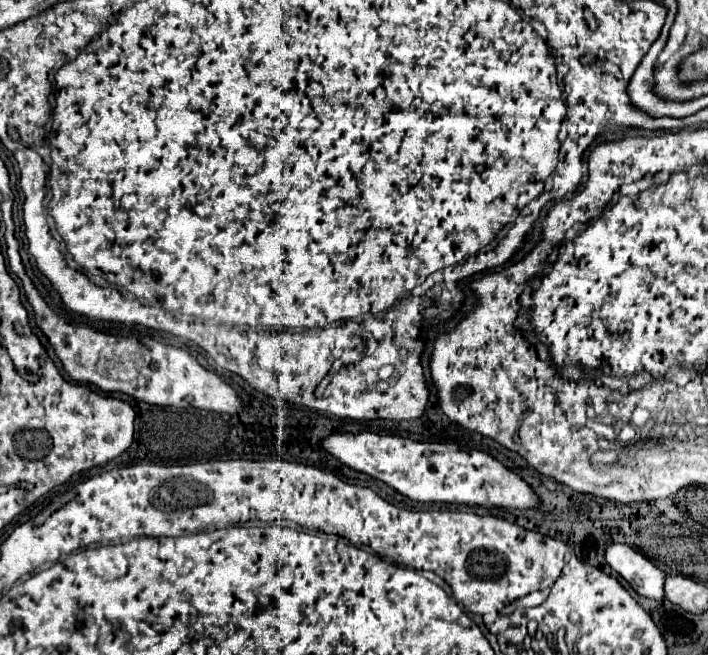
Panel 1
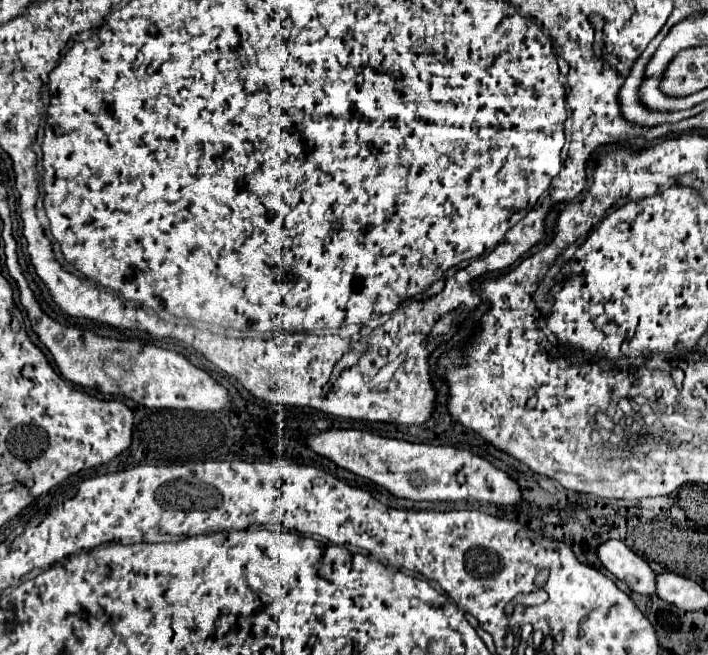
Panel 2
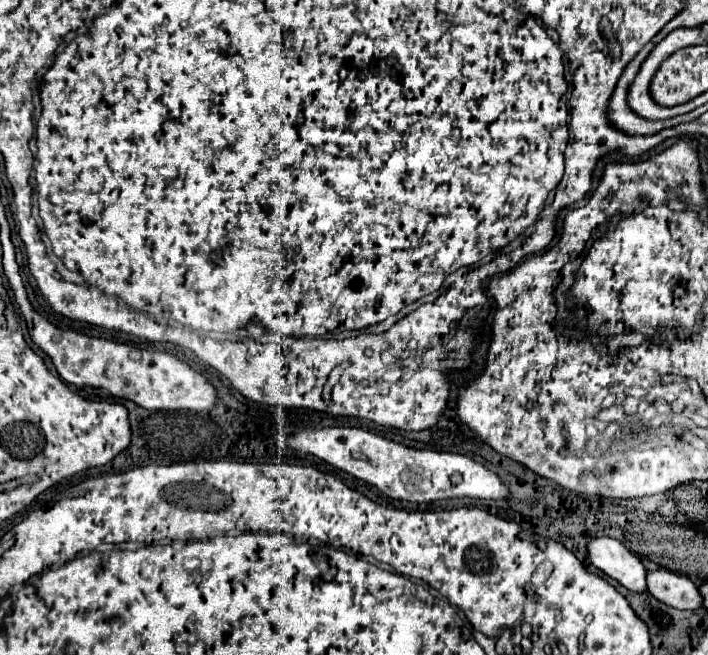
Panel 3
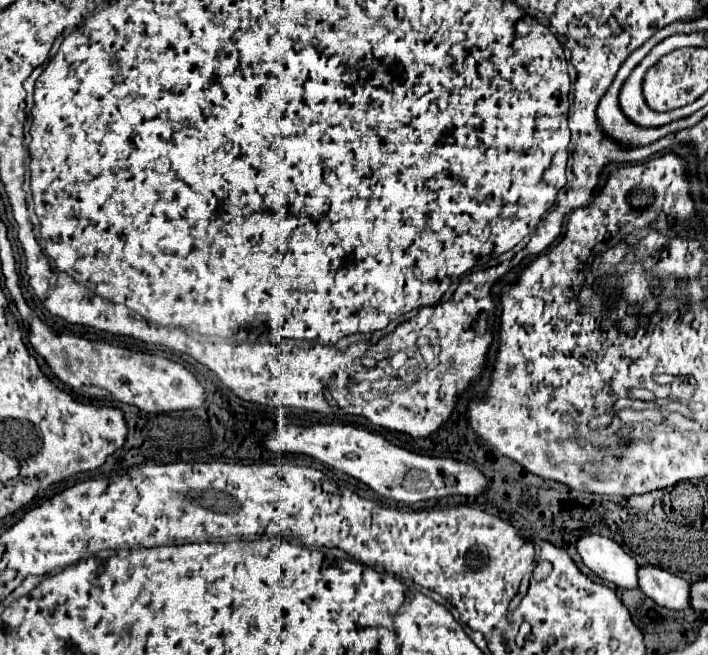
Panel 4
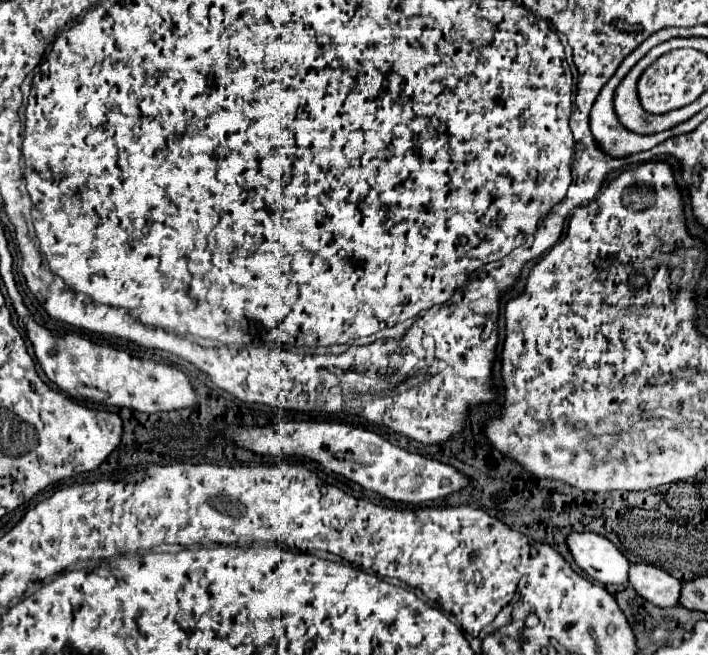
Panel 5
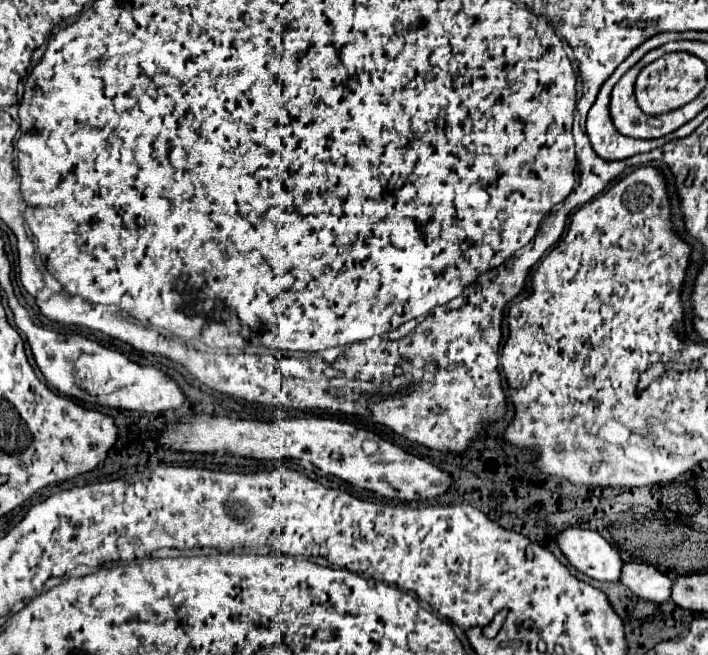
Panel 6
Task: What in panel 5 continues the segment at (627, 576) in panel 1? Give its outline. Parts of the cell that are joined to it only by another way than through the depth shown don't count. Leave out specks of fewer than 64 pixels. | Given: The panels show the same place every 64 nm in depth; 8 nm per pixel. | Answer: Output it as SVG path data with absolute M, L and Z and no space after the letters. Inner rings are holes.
M570 532L566 546L574 562L602 584L628 584L630 562L604 536L594 532Z

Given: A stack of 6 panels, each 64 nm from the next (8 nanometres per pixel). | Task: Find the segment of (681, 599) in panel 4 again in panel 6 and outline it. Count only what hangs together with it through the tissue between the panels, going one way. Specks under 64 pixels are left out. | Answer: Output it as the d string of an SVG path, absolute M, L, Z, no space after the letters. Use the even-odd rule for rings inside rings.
M624 562L622 564L622 580L620 580L630 592L638 598L662 604L670 598L672 582L668 576L658 572L650 564L638 564L638 562Z

